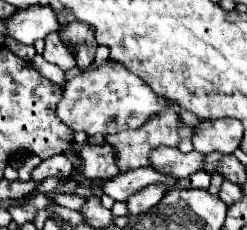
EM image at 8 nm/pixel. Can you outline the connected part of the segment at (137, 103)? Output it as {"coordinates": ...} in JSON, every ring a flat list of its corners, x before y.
{"coordinates":[[103,63,97,69,87,69,81,75,67,81,63,89,63,99,57,105,57,117,73,131,83,131,89,137,95,133,121,133,127,129,141,127,153,113,163,107,171,107,181,115,187,125,199,125,199,117,179,109,173,101,163,101,151,93,149,85,119,63]]}

